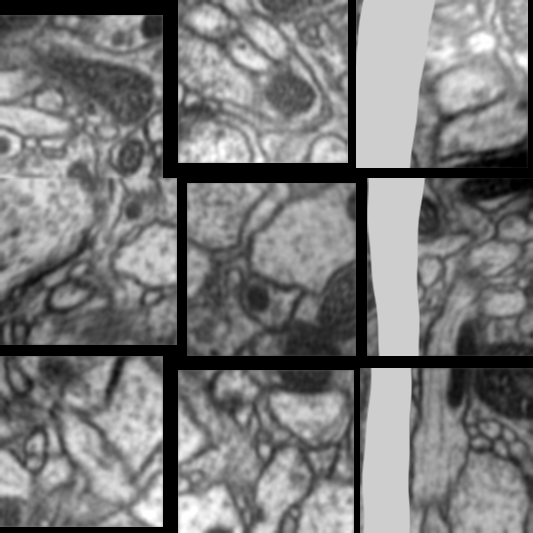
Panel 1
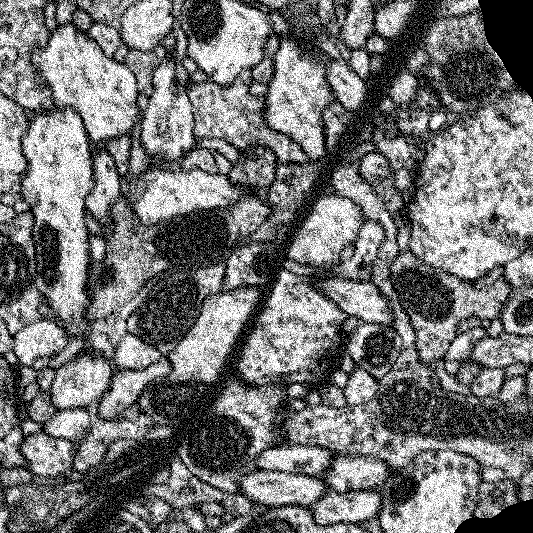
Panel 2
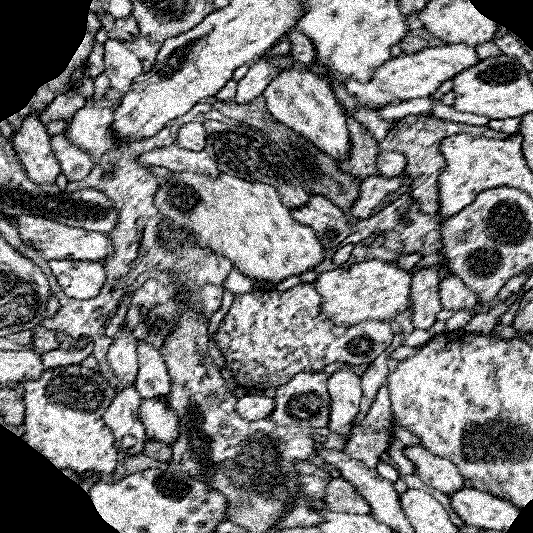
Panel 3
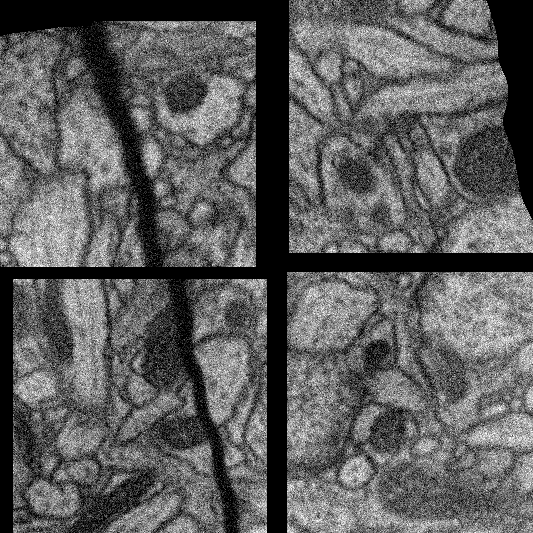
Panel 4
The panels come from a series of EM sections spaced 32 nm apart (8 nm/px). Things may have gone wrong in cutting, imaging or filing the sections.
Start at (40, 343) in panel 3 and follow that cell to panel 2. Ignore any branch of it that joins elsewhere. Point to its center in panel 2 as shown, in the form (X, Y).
(179, 532)

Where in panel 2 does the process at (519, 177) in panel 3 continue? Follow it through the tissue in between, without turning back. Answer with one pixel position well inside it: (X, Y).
(293, 104)

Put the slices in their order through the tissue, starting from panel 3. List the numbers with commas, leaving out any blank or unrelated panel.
3, 4, 1, 2

